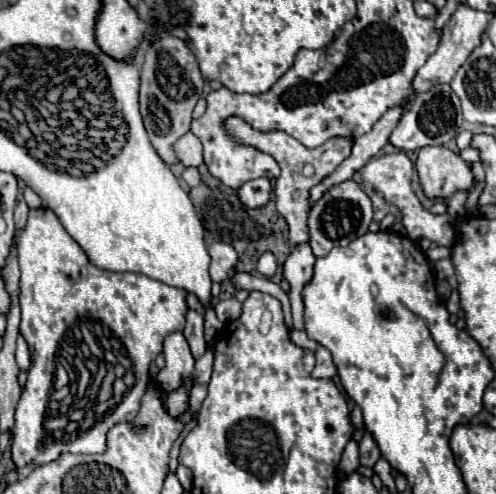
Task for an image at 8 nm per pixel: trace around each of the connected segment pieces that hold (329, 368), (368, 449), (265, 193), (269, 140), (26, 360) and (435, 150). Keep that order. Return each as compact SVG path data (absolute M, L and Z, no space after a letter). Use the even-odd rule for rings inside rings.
M318 346L316 350L316 366L312 370L314 378L334 378L336 376L336 366L332 362L330 352L324 346Z
M366 430L360 440L360 464L372 468L378 458L380 458L380 448L378 448L376 440L372 440L372 434Z
M256 178L256 180L250 180L246 182L240 190L238 190L238 196L240 200L250 206L250 208L260 208L264 206L268 200L270 200L270 194L272 194L272 184L268 178Z
M228 116L224 120L224 128L226 128L228 136L232 136L236 142L252 146L260 152L266 152L278 162L280 176L276 178L276 184L274 184L274 196L276 196L278 212L286 218L286 222L290 226L290 246L308 242L308 238L310 238L308 236L308 226L306 226L308 192L314 184L318 184L322 178L326 178L342 160L346 160L350 156L352 144L344 138L330 138L318 148L306 148L304 144L300 144L294 136L288 136L286 132L280 132L280 130L260 132L260 130L252 128L248 122L240 120L240 116Z
M18 336L18 342L16 342L16 362L20 366L20 370L28 372L30 368L30 352L28 352L28 344L22 336Z
M444 146L420 148L416 172L428 198L450 198L456 190L472 188L474 182L468 164Z

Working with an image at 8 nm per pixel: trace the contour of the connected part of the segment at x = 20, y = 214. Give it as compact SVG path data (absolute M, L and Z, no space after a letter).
M20 200L16 204L16 212L14 212L14 220L16 220L16 230L22 230L26 224L26 216L28 216L28 204L24 200Z

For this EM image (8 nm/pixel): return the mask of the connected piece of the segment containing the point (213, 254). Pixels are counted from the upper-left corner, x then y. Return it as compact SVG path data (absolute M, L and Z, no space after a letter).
M214 242L208 246L208 254L212 258L210 262L210 278L212 282L224 282L230 278L230 272L234 270L238 262L238 254L230 244Z

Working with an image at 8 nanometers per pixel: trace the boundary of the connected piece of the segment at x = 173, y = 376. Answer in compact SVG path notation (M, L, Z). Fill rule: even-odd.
M172 332L166 336L164 358L166 366L156 374L156 384L162 390L172 392L172 388L176 388L180 380L188 380L188 376L192 376L194 372L194 358L182 332Z

